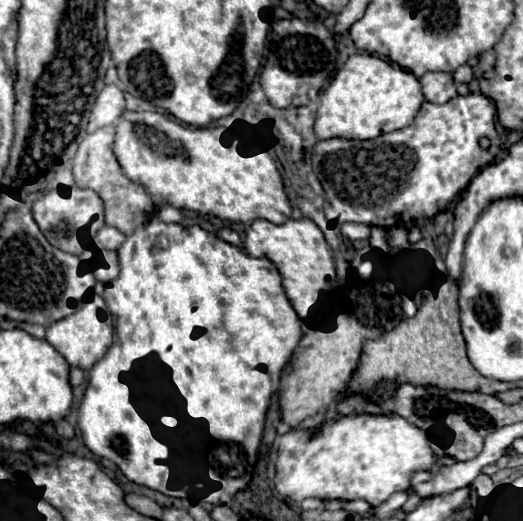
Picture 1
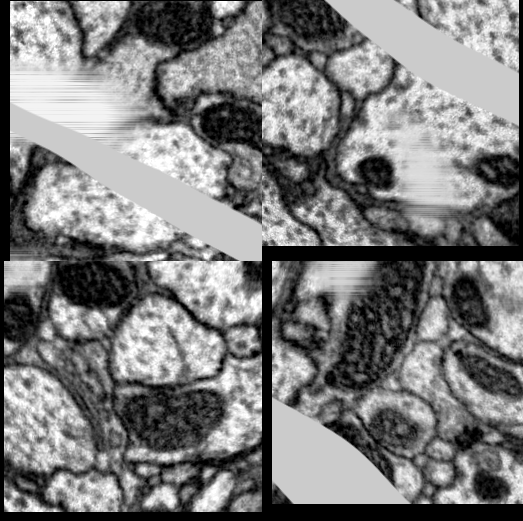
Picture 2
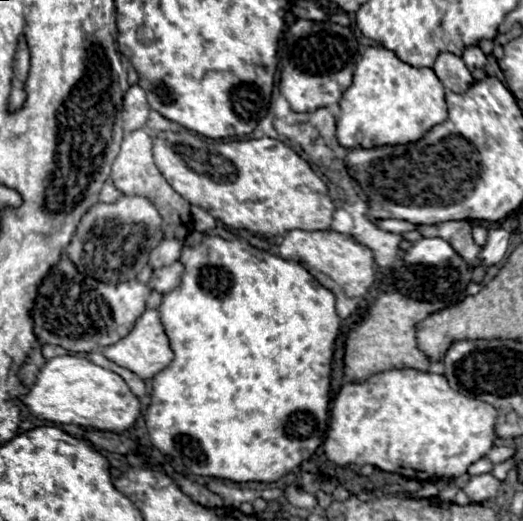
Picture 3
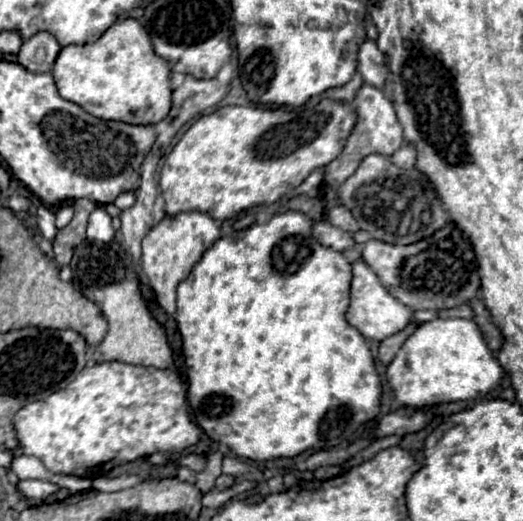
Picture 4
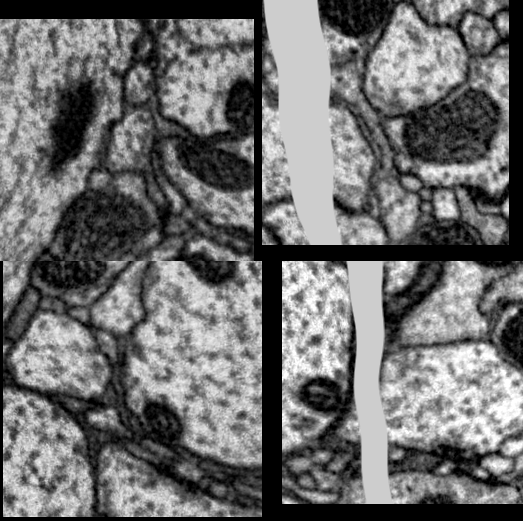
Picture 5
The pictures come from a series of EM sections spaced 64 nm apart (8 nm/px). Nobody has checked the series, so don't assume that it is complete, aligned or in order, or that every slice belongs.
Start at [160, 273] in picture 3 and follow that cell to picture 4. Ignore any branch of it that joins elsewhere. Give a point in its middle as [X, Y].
[332, 237]

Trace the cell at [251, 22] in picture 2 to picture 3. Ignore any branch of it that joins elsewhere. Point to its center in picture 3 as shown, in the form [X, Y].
[507, 307]

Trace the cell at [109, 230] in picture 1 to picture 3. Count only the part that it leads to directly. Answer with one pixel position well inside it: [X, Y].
[169, 251]

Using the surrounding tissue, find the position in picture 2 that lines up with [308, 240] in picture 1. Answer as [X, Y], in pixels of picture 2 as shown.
[103, 483]

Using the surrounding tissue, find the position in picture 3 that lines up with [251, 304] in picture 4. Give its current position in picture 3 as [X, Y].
[262, 324]

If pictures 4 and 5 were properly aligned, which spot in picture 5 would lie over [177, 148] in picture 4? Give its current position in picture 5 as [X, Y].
[353, 131]

